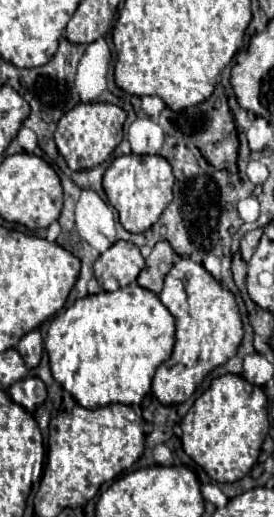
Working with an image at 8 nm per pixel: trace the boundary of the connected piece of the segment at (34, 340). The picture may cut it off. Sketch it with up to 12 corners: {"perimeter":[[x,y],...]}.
{"perimeter":[[39,331],[27,333],[19,341],[29,369],[37,367],[43,353],[43,337]]}

